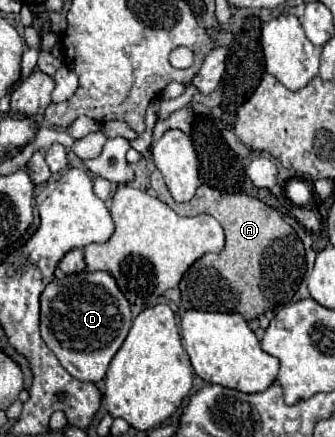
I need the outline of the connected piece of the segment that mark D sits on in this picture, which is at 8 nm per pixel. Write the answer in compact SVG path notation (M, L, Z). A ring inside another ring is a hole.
M82 270L78 274L66 274L64 278L52 280L44 292L40 294L40 332L42 340L48 348L58 356L60 364L78 380L84 382L100 382L110 366L110 360L122 346L128 330L132 326L132 312L126 296L118 290L118 284L112 274L102 270L88 272Z

